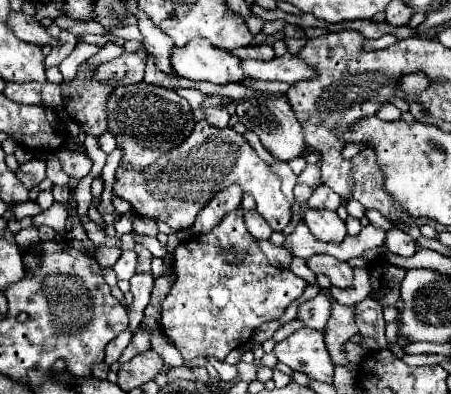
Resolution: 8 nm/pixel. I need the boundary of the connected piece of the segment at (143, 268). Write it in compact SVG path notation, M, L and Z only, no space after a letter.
M136 244L136 252L138 252L136 274L150 274L150 258L152 258L152 254L144 246L140 246L140 244Z

